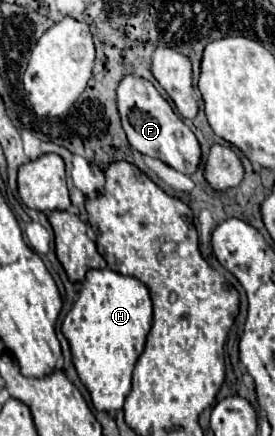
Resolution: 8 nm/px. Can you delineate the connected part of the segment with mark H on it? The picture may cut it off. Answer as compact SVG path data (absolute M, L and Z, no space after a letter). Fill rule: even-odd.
M109 267L91 269L87 273L79 297L61 325L61 333L69 341L73 365L97 411L113 413L123 407L123 401L131 391L135 361L143 353L151 329L151 319L151 297L139 279L115 273Z

